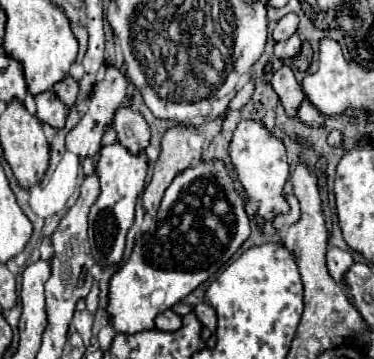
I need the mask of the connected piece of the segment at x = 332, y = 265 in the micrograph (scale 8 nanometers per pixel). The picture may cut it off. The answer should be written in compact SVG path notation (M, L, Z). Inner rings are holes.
M329 246L327 250L327 268L329 268L329 274L333 276L335 282L343 282L343 274L347 272L347 268L353 264L353 258L349 252L341 250L341 248L335 248L335 246Z

